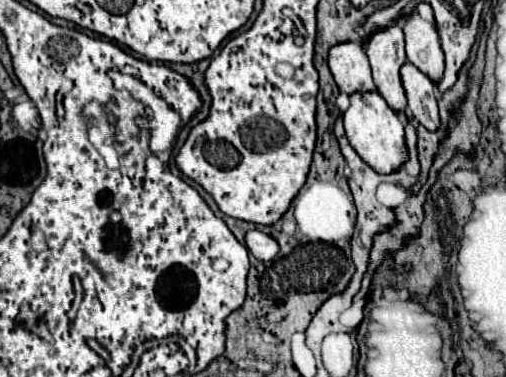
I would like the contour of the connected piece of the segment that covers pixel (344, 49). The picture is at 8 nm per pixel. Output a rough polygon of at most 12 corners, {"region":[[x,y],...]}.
{"region":[[361,43],[329,51],[341,93],[375,91]]}

